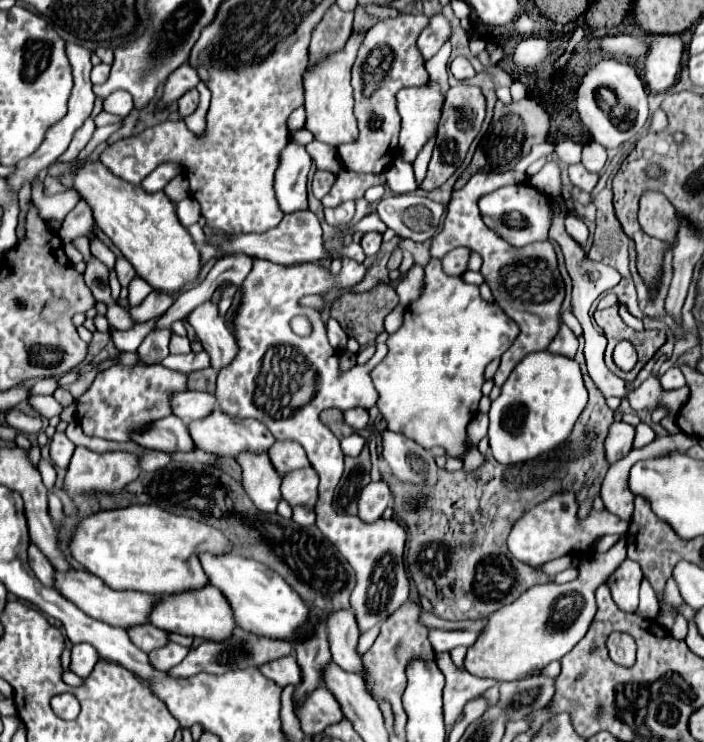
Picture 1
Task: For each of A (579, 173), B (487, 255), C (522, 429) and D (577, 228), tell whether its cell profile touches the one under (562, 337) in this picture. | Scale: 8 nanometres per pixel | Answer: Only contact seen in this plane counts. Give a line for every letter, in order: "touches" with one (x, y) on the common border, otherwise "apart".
A: apart
B: touches (554, 335)
C: touches (559, 354)
D: apart

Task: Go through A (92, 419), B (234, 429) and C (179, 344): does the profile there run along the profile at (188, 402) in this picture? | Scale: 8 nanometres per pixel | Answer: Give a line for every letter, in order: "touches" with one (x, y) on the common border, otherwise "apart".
A: touches (169, 398)
B: touches (202, 418)
C: apart

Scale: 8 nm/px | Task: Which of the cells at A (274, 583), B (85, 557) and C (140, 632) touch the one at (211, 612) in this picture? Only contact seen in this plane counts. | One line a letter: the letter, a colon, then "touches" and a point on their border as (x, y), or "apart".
A: touches (225, 601)
B: touches (185, 590)
C: touches (157, 626)

